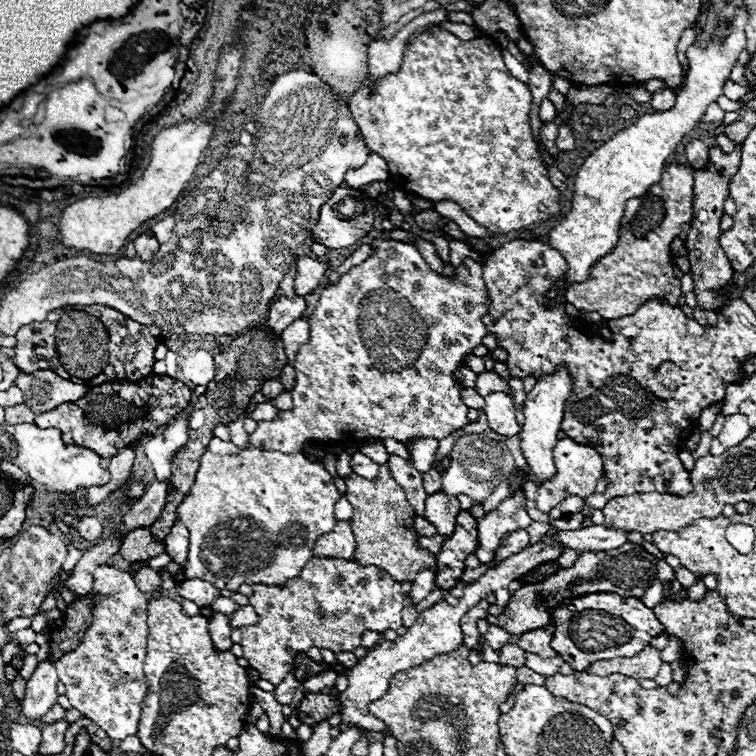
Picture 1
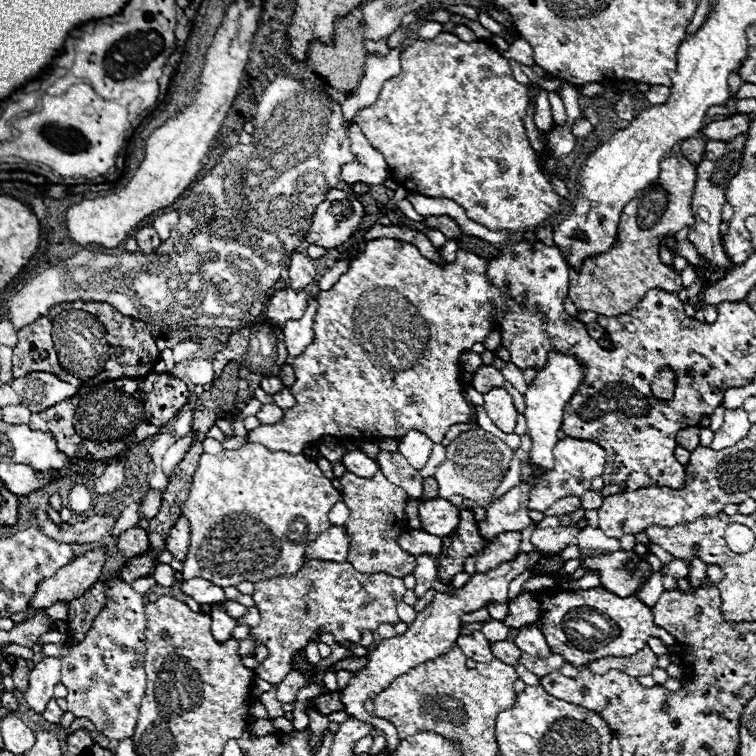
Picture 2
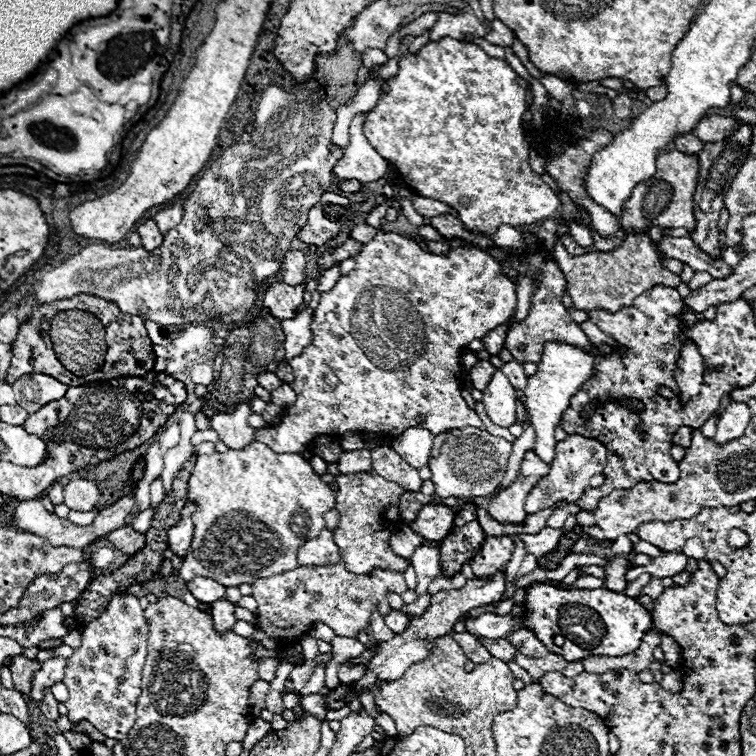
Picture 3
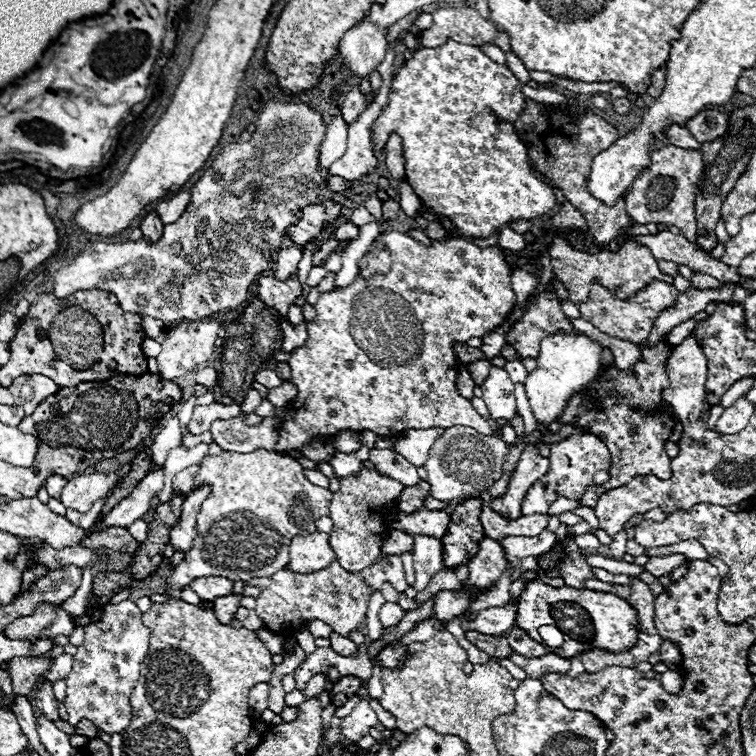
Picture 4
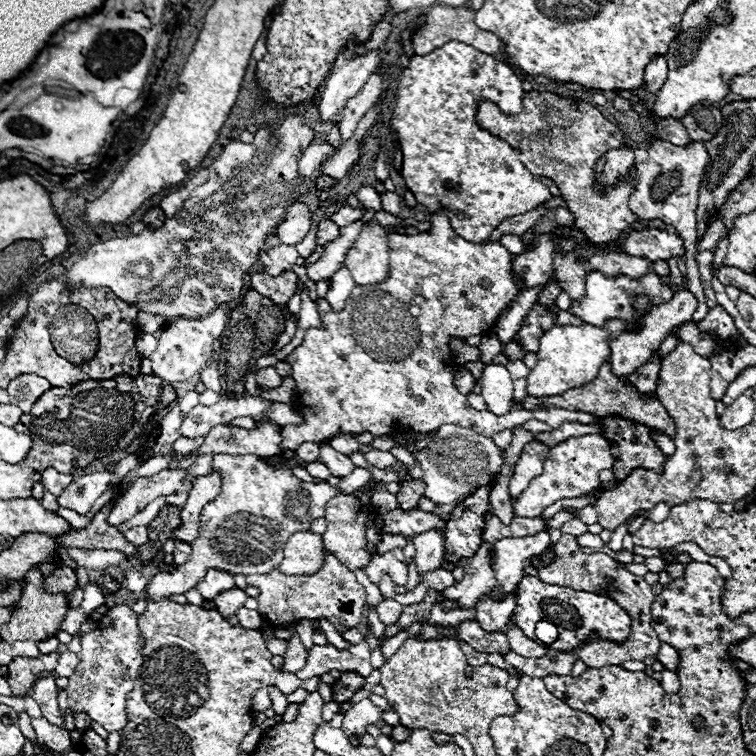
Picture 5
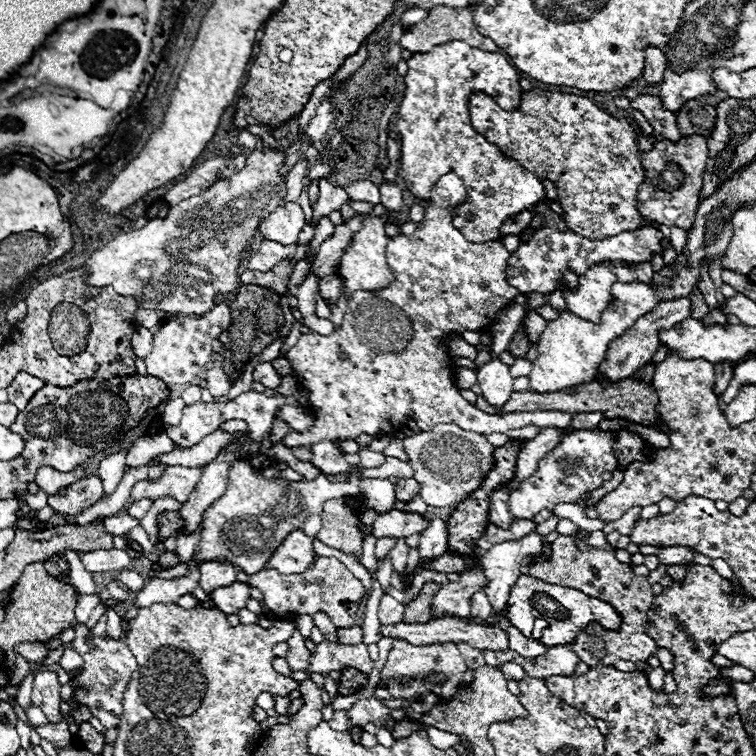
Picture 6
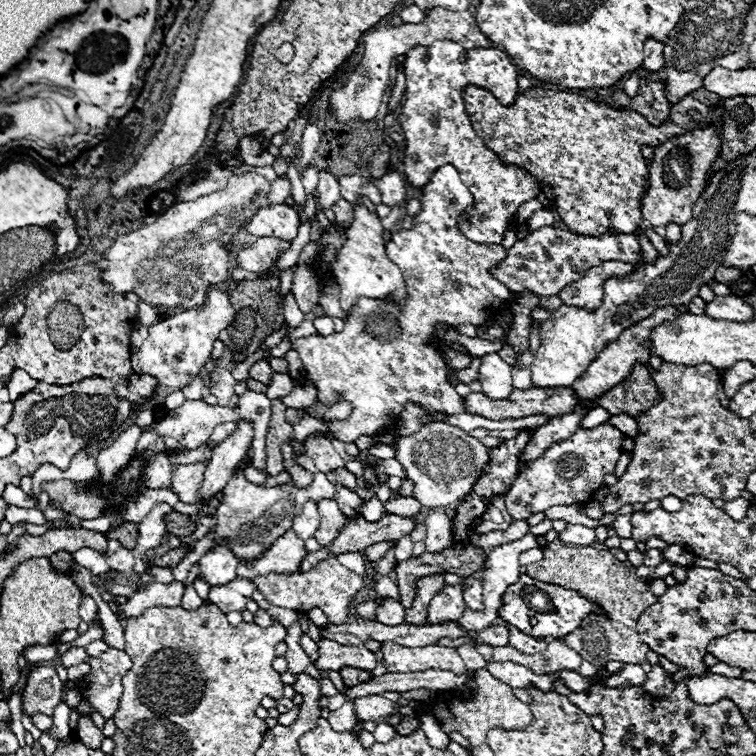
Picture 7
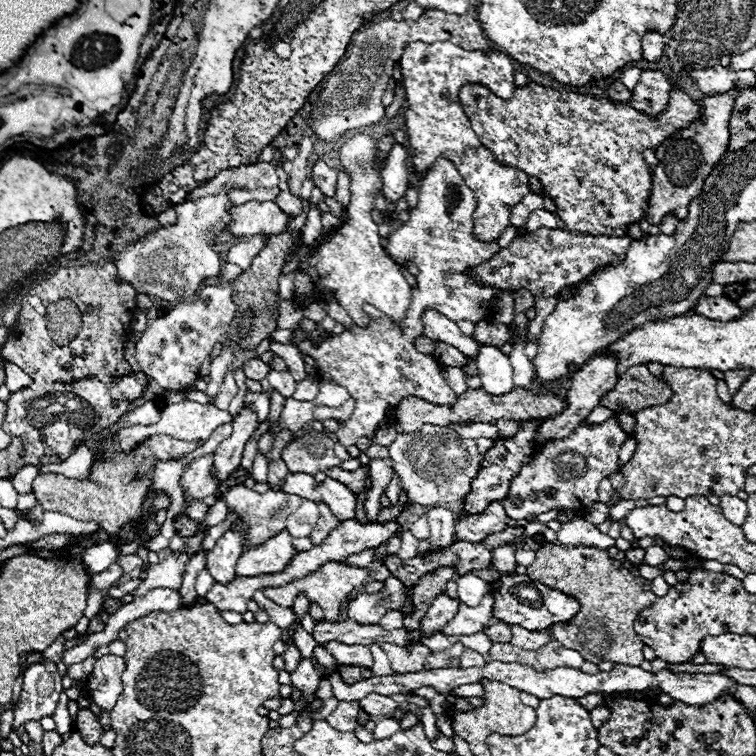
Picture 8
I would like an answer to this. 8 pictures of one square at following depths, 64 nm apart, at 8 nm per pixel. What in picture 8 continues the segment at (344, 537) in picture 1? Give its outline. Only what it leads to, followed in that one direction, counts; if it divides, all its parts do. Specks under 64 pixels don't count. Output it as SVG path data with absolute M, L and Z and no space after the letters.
M284 530L262 546L242 552L236 566L236 576L262 576L282 572L294 560L294 554L298 554L298 550L294 550L292 536Z

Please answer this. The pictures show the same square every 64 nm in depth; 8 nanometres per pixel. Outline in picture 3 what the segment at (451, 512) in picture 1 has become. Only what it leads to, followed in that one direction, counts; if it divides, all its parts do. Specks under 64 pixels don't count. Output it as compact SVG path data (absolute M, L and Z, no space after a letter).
M426 504L418 512L418 518L410 528L428 540L442 540L450 534L450 528L454 526L454 510L444 504Z

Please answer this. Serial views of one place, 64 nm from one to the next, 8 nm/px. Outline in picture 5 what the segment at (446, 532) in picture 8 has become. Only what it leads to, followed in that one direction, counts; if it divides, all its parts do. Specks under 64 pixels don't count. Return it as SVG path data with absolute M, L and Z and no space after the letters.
M430 530L412 538L416 546L416 570L422 576L424 572L432 572L442 568L444 562L444 534L438 530Z

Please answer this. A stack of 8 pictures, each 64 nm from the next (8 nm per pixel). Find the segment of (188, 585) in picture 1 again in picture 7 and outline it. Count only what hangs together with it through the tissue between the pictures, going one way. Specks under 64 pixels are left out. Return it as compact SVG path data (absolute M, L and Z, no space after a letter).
M218 546L200 558L198 568L200 580L204 580L208 586L222 586L236 578L238 558L228 546Z

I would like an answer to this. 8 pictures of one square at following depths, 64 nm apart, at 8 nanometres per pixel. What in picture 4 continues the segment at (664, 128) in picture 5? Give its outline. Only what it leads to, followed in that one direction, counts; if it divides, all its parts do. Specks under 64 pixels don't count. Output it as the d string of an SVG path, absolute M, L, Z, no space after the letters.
M670 126L666 130L666 138L670 140L670 144L678 146L678 148L684 148L684 150L700 150L700 142L682 126Z

